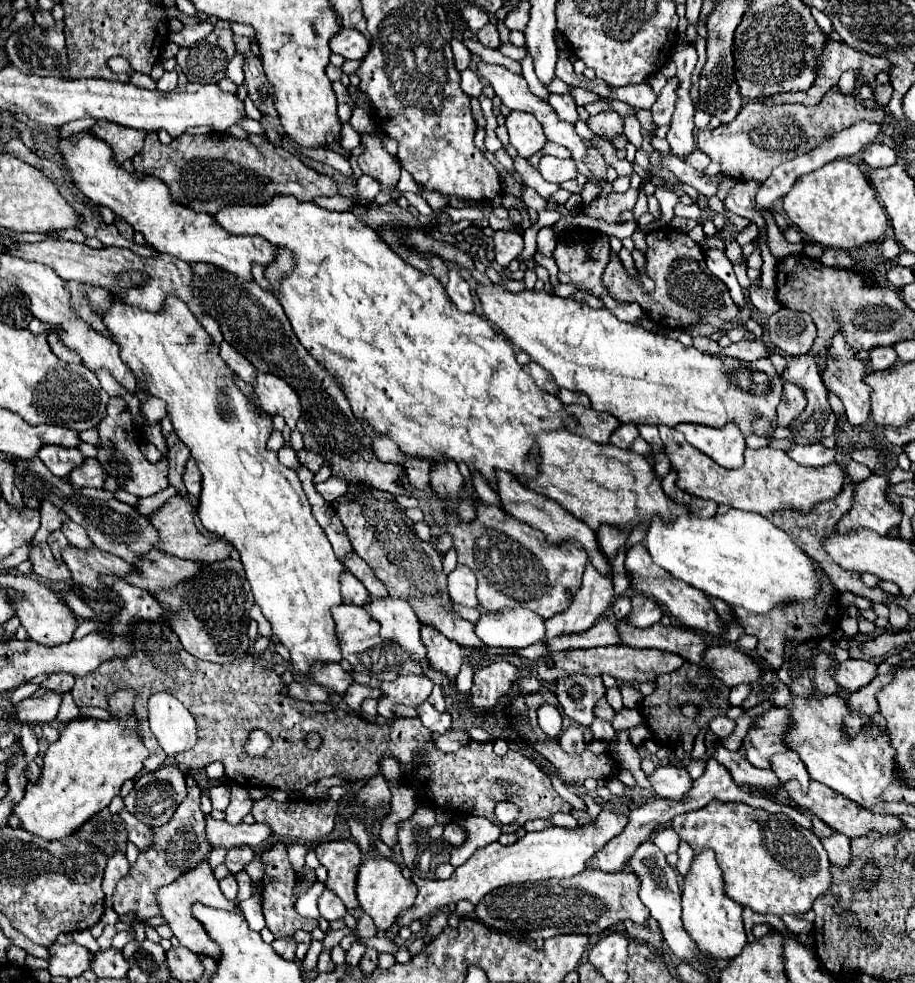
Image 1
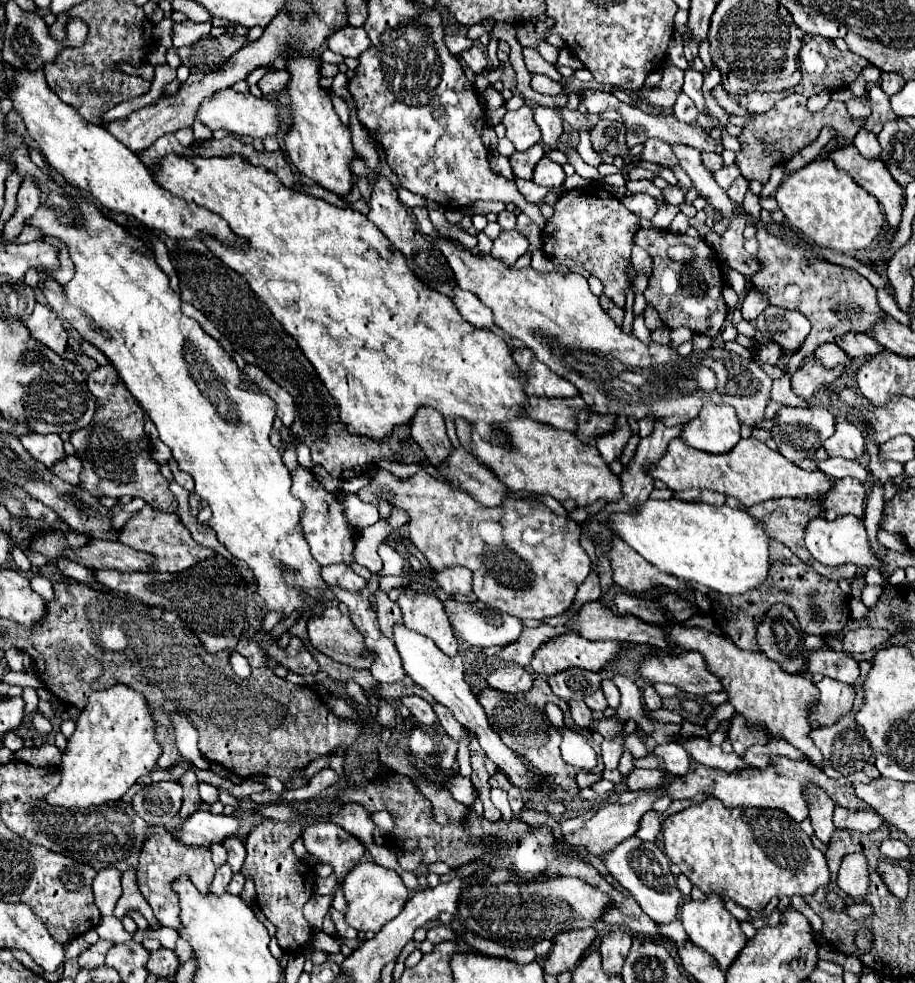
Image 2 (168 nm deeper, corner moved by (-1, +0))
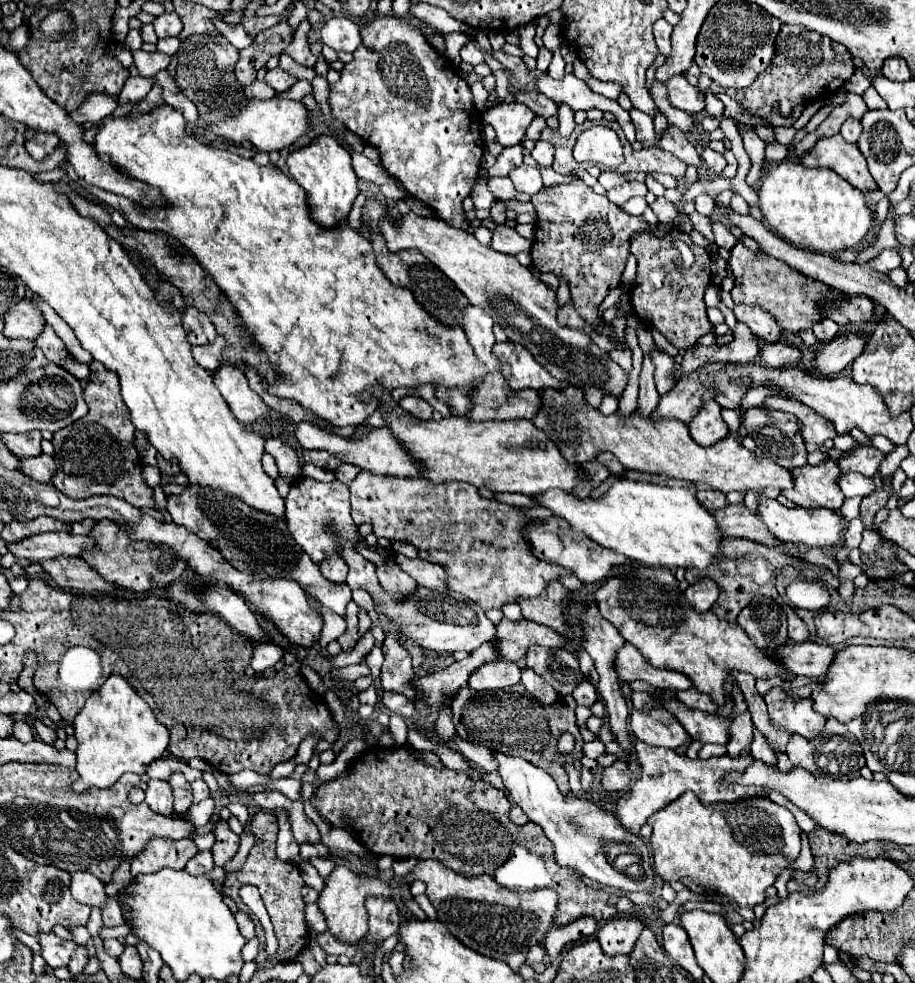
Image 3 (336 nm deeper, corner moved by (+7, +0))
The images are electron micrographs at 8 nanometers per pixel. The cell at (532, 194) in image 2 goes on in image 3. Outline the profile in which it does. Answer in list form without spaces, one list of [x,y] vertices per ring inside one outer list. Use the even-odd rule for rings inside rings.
[[[494,177],[488,179],[488,189],[494,193],[496,199],[514,199],[516,197],[516,189],[512,185],[512,181],[508,177]]]

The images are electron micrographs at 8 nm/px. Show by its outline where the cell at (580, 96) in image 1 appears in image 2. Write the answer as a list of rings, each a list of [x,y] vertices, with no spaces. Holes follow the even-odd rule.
[[[524,47],[524,49],[522,49],[522,55],[524,55],[524,63],[526,63],[526,67],[528,67],[528,71],[530,71],[530,73],[542,73],[542,75],[546,75],[546,77],[554,79],[556,83],[560,83],[562,87],[568,87],[566,79],[558,73],[556,65],[552,65],[552,63],[548,63],[548,61],[544,61],[544,59],[542,59],[542,55],[540,55],[536,49]]]

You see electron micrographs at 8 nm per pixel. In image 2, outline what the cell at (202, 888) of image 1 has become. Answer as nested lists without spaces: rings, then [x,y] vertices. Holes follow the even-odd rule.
[[[154,825],[152,829],[148,829],[146,839],[142,843],[142,851],[138,857],[138,881],[140,881],[140,891],[144,895],[144,899],[150,903],[150,907],[154,909],[156,919],[160,921],[160,925],[164,927],[172,927],[178,933],[182,931],[182,923],[180,923],[180,903],[178,897],[172,889],[172,883],[176,881],[176,877],[180,879],[182,875],[186,875],[200,893],[208,893],[210,891],[210,883],[214,879],[216,867],[212,863],[212,853],[204,847],[192,847],[192,845],[182,845],[178,839],[174,839],[168,833],[160,833],[160,825]]]

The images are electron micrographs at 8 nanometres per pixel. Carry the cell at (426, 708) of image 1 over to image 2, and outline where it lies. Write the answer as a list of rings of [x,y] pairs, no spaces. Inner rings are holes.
[[[408,695],[408,697],[402,699],[402,703],[410,709],[412,717],[416,717],[422,725],[432,727],[432,725],[438,721],[436,713],[432,711],[432,705],[430,705],[426,699],[422,699],[422,697],[418,697],[418,695]]]

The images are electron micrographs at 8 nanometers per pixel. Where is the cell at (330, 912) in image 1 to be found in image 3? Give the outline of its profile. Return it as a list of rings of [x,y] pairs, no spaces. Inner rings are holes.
[[[328,931],[320,933],[318,939],[314,939],[314,943],[318,943],[330,955],[346,955],[350,959],[354,959],[354,955],[356,955],[356,947],[352,947],[352,945],[340,945],[340,941],[336,941]]]

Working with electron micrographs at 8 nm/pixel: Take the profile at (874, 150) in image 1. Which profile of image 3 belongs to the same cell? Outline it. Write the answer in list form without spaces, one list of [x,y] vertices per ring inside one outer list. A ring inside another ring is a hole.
[[[846,119],[846,123],[842,125],[842,131],[840,131],[840,135],[848,143],[856,143],[858,137],[860,137],[860,133],[862,133],[862,125],[860,125],[858,119]]]

